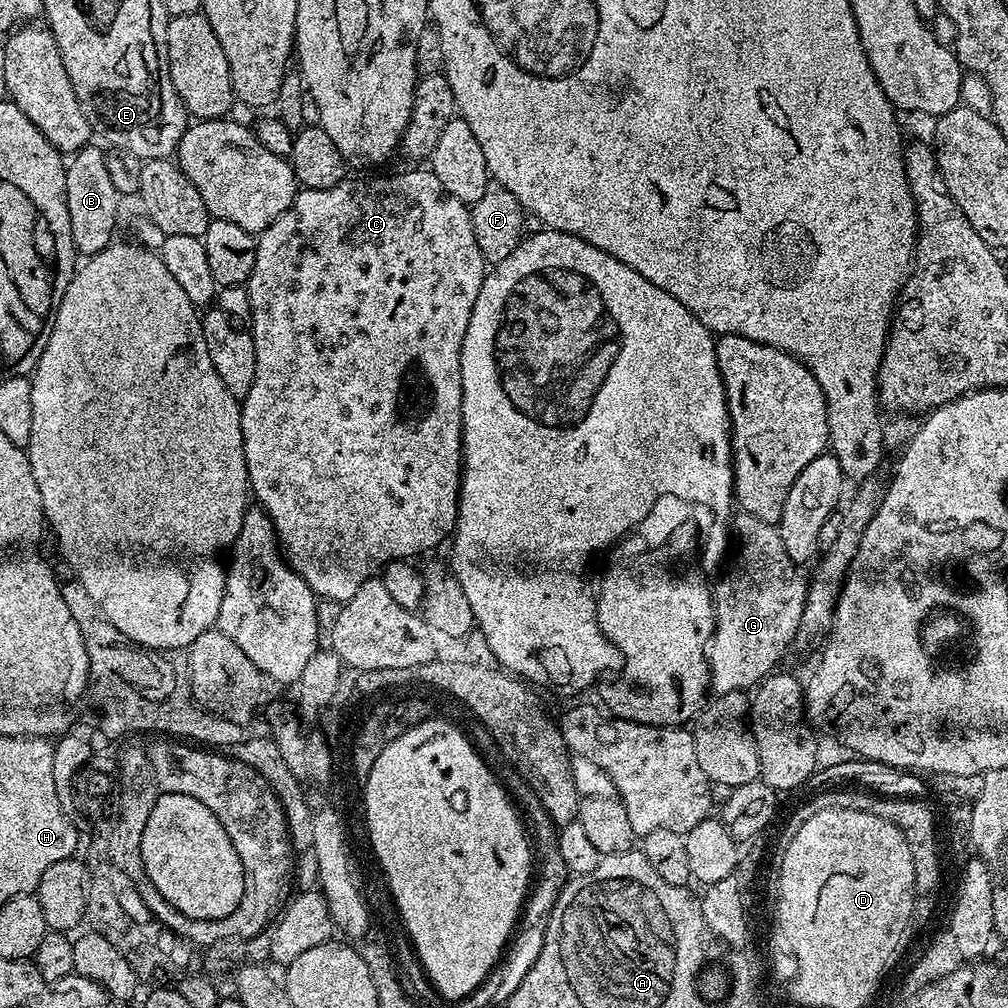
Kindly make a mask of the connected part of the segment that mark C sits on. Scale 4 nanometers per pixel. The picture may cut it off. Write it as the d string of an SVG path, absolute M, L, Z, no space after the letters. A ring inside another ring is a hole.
M412 166L412 169L410 169L410 170L409 170L409 172L396 172L396 173L394 173L394 174L393 174L393 176L372 176L372 177L370 177L370 178L369 178L369 180L352 180L352 178L346 178L346 179L345 179L345 180L343 180L343 181L342 181L342 182L341 182L341 183L340 183L340 184L339 184L339 185L338 185L338 186L330 186L330 187L329 187L329 188L327 188L327 189L326 189L326 190L314 190L314 189L313 189L313 188L300 188L300 189L299 189L299 191L297 191L297 194L296 194L296 197L295 197L295 198L294 198L294 202L293 202L293 203L292 203L292 205L290 205L290 207L288 207L288 209L287 209L287 210L285 210L285 212L283 212L283 214L282 214L282 215L280 215L280 217L278 217L278 219L277 219L277 220L276 220L276 221L275 221L275 222L273 222L273 223L272 223L272 225L270 225L270 226L269 226L269 228L267 228L267 230L265 230L265 232L262 232L262 233L259 233L259 236L258 236L258 239L257 239L257 241L256 241L256 257L255 257L255 258L254 258L254 270L253 270L253 271L252 271L252 273L251 273L251 274L250 274L250 278L249 278L249 279L248 279L248 283L247 283L247 285L246 285L246 287L247 287L247 289L248 289L248 293L249 293L249 294L250 294L250 310L251 310L251 311L252 311L252 323L251 323L251 325L250 325L250 331L251 331L251 333L252 333L252 341L253 341L253 342L254 342L254 354L255 354L255 355L256 355L256 365L255 365L255 366L254 366L254 386L250 386L250 394L246 394L246 395L245 395L245 396L244 396L244 398L243 398L243 401L242 401L242 403L241 403L241 405L240 405L240 417L241 417L241 418L242 418L242 442L243 442L243 443L244 443L244 453L245 453L245 454L246 454L246 470L247 470L247 471L248 471L248 487L249 487L249 489L250 489L250 492L251 492L251 495L252 495L252 496L253 496L253 497L254 497L254 500L255 500L255 503L256 503L256 504L257 504L257 505L259 505L259 507L261 507L261 508L263 508L263 509L264 509L264 511L265 511L265 512L267 512L267 514L268 514L268 516L269 516L269 518L270 518L270 519L272 519L272 524L273 524L273 525L274 525L274 526L275 526L275 528L276 528L276 535L277 535L277 537L278 537L278 539L279 539L279 541L280 541L280 543L281 543L281 545L282 545L282 548L283 548L283 551L284 551L284 552L285 552L285 553L286 553L286 559L287 559L287 561L288 561L288 563L289 563L289 564L291 564L291 566L292 566L292 568L293 568L293 570L294 570L294 571L296 571L296 573L298 573L298 575L299 575L299 576L302 576L302 577L304 577L304 581L306 581L306 583L308 583L308 585L309 585L309 586L310 586L310 590L311 590L311 591L312 591L312 592L315 592L315 593L316 593L316 595L317 595L317 597L320 597L320 598L321 598L321 597L324 597L324 598L326 598L326 599L332 599L332 600L336 600L336 601L341 601L341 602L343 602L343 601L345 601L345 600L348 600L348 599L349 599L349 598L351 598L351 597L352 597L352 595L353 595L353 594L354 594L354 590L358 590L358 586L362 586L362 582L366 582L366 581L367 581L367 580L369 580L369 579L370 579L370 578L372 578L372 577L375 577L375 576L376 576L376 575L377 575L377 573L379 573L379 572L380 572L380 571L381 571L381 570L383 570L383 569L384 569L384 567L386 567L386 565L387 565L387 564L389 564L389 563L390 563L390 561L392 561L392 560L408 560L408 559L409 559L409 558L416 558L416 557L412 557L412 556L416 556L416 555L418 555L418 554L419 554L419 552L428 552L428 551L430 551L430 550L431 550L431 548L432 548L432 547L434 547L434 546L435 546L435 544L440 544L440 543L442 543L442 542L443 542L443 540L444 540L444 539L445 539L445 540L444 540L444 543L445 543L445 541L447 541L447 540L448 540L448 539L449 539L449 537L451 537L451 536L452 536L452 535L453 535L453 533L455 533L455 530L456 530L456 515L457 515L457 514L458 514L458 506L459 506L459 505L460 505L460 474L461 474L461 471L462 471L462 453L463 453L463 451L464 451L464 439L463 439L463 438L462 438L462 370L461 370L461 369L460 369L460 355L461 355L461 354L462 354L462 338L466 338L466 326L470 326L470 310L474 310L474 301L476 301L476 299L477 299L477 298L478 298L478 290L482 290L482 282L483 282L483 281L484 281L484 278L485 278L485 275L486 275L486 265L485 265L485 262L484 262L484 259L483 259L483 258L482 258L482 250L478 250L478 242L474 242L474 226L473 226L473 225L472 225L472 214L471 214L471 211L470 211L470 208L469 208L469 205L466 205L466 204L464 204L464 203L463 203L463 202L462 202L462 201L460 201L460 200L459 200L459 199L458 199L458 198L454 198L454 194L450 194L450 193L449 193L449 192L448 192L448 191L447 191L447 190L446 190L446 186L442 186L442 182L438 182L438 178L437 178L437 177L436 177L436 176L435 176L435 175L434 175L434 174L433 174L433 173L432 173L432 172L431 172L431 170L429 170L429 169L428 169L428 168L427 168L427 167L424 167L424 168L420 168L420 167L424 167L424 166Z

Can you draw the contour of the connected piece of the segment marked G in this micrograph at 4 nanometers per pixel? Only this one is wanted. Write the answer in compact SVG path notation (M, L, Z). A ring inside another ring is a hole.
M740 512L734 520L734 536L740 539L740 545L736 548L736 561L712 592L716 616L712 638L708 642L708 675L711 691L718 696L755 689L765 676L777 671L779 664L776 663L787 652L789 654L792 648L792 639L798 631L808 588L805 573L792 561L790 554L786 554L786 546L782 546L777 525L767 524L762 522L762 518Z

